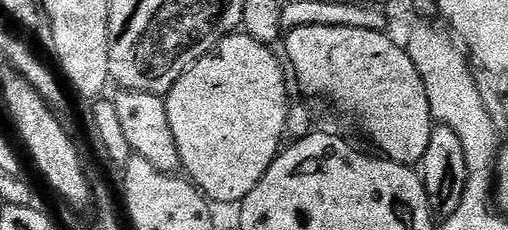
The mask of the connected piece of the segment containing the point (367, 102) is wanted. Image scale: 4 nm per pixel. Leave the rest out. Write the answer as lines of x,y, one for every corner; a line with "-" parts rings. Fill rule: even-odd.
301,26
300,28
292,28
290,31
286,33
285,41
287,40
287,60
286,63
289,65
291,63
291,68
293,71
295,71
295,80
297,83
299,83
299,88
301,91
304,92
307,96
312,96
315,100
328,100
329,103
332,104
333,107
336,108
339,112
344,112
345,115
348,116
351,120
356,120
357,123
359,123
359,128
361,131
364,132
365,135
368,136
369,139
372,140
373,143
376,144
377,147
380,148
378,151
382,153
386,159
392,160
393,162
397,162
398,164
405,164
408,166
419,166
423,159
425,158
425,149
429,146
429,138
431,137
431,129
433,127
433,119
431,116
430,108
429,108
429,99
426,97
425,92
425,83
421,80
421,75
418,74
416,66
413,64
413,59
410,58
409,54
407,53
406,47
402,43
390,40
389,37
387,37
388,33
386,31
382,32
374,32
373,30
361,30
360,28
350,28
349,26

